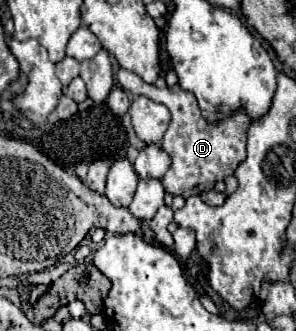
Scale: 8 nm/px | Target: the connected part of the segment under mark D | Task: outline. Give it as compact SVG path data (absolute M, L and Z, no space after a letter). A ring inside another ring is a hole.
M119 68L115 72L117 84L131 92L133 96L147 96L155 102L165 104L171 110L171 124L163 136L161 148L171 156L171 168L163 176L163 186L167 194L173 196L197 196L213 188L215 180L225 180L225 176L231 176L235 168L245 160L245 142L247 142L247 128L249 128L249 116L245 112L237 112L223 122L211 126L201 116L197 100L191 92L183 90L179 84L159 90L153 84L143 82L135 72L129 72L125 68Z

